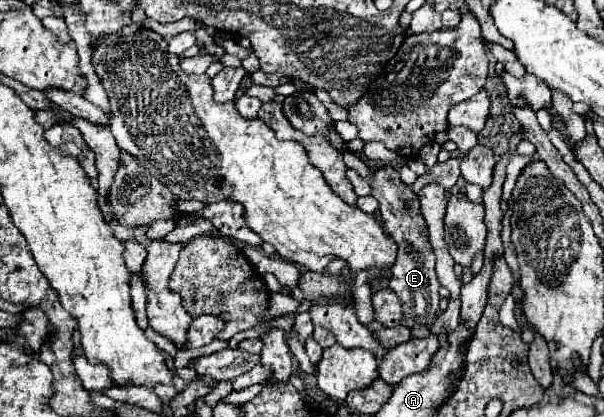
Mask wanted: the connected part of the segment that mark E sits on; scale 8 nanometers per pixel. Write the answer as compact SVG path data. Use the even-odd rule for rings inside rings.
M373 159L377 167L371 167L371 195L379 201L379 211L383 227L393 241L397 241L397 259L391 267L389 287L397 293L403 303L401 325L413 331L413 337L427 337L429 327L433 325L433 315L439 309L439 279L435 275L435 253L429 243L427 223L421 213L419 195L401 181L399 173L391 169L385 161Z

